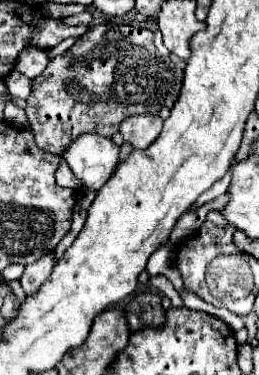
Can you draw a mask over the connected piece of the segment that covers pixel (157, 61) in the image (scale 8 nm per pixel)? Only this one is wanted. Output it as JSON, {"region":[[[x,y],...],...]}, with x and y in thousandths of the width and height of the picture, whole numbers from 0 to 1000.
{"region":[[[432,59],[363,64],[363,69],[340,75],[340,85],[332,85],[324,96],[309,96],[309,101],[293,107],[293,117],[286,117],[270,133],[255,133],[247,144],[201,155],[193,171],[178,176],[178,187],[124,213],[124,245],[116,245],[108,267],[100,267],[100,304],[108,304],[108,320],[116,320],[116,341],[124,341],[124,352],[131,352],[131,368],[139,368],[139,379],[147,379],[147,395],[170,400],[170,405],[193,405],[193,411],[224,411],[224,416],[232,416],[239,400],[255,400],[255,395],[263,395],[301,363],[317,363],[317,357],[355,352],[355,357],[386,357],[386,363],[432,368],[432,363],[456,352],[456,336],[463,336],[471,320],[486,320],[486,315],[502,315],[502,309],[517,309],[517,304],[556,304],[556,299],[610,304],[618,288],[633,288],[633,283],[641,283],[641,288],[664,288],[672,272],[680,272],[680,261],[687,261],[687,251],[695,251],[703,187],[680,181],[664,160],[625,155],[625,149],[610,144],[610,133],[595,128],[595,112],[587,112],[587,107],[595,107],[595,85],[556,80],[556,75],[517,75],[517,69],[486,69],[486,64],[432,64]]]}

